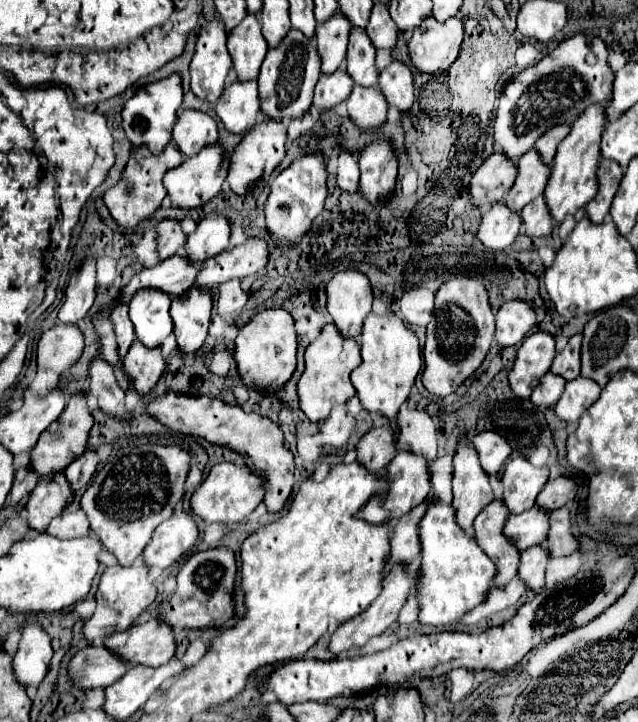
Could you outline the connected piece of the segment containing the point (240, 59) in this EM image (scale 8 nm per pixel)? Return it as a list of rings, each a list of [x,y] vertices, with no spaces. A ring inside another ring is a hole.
[[[248,14],[228,34],[228,52],[232,56],[238,80],[256,80],[260,64],[268,52],[268,42],[262,36],[256,14]]]

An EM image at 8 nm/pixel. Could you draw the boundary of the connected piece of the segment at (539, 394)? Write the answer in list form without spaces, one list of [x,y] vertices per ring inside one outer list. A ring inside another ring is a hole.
[[[548,372],[548,374],[544,376],[544,380],[540,380],[540,384],[534,388],[530,400],[532,400],[536,406],[542,406],[542,404],[554,406],[554,404],[558,402],[558,398],[562,396],[564,386],[566,386],[566,380],[564,380],[562,376]]]

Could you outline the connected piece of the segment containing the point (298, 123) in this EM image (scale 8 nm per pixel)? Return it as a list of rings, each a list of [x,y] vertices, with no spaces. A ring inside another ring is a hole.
[[[310,106],[310,108],[304,112],[304,116],[292,118],[292,120],[288,122],[288,138],[294,140],[294,138],[298,138],[300,134],[306,134],[306,132],[316,124],[318,116],[320,116],[318,108],[316,108],[316,106]]]

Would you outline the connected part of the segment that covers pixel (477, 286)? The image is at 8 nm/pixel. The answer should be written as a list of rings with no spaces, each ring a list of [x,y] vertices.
[[[454,278],[444,282],[436,292],[436,308],[426,330],[424,372],[422,372],[424,388],[436,396],[452,394],[470,374],[474,374],[480,368],[490,350],[492,340],[494,340],[494,314],[490,310],[486,286],[478,278]]]

